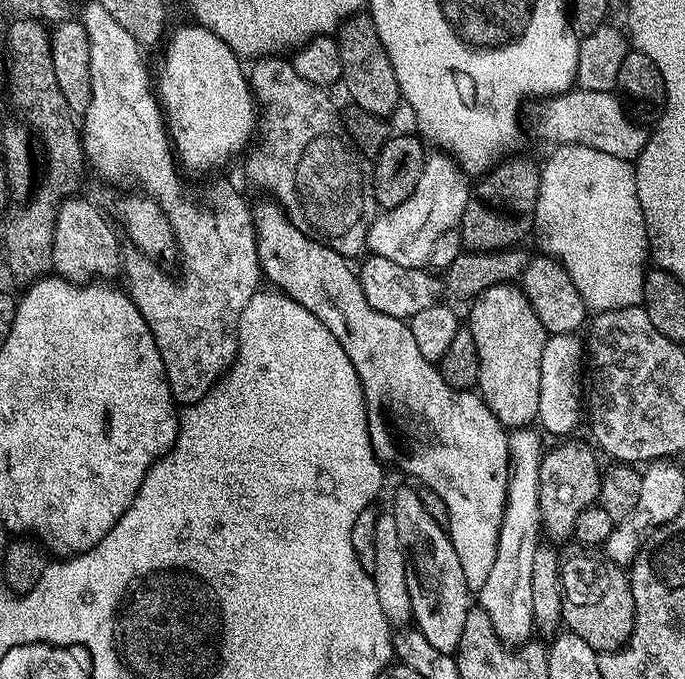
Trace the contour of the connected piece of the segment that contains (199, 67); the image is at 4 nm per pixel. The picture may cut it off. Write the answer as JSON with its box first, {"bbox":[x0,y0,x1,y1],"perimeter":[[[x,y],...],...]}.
{"bbox":[154,22,257,168],"perimeter":[[[189,22],[171,36],[163,45],[164,61],[160,73],[155,73],[154,91],[174,141],[175,155],[183,167],[220,168],[231,156],[238,155],[257,131],[252,85],[245,69],[240,69],[241,57],[218,34]]]}

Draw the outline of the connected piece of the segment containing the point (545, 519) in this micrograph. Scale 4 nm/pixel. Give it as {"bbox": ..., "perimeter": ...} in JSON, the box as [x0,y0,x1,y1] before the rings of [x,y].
{"bbox":[538,438,602,541],"perimeter":[[[568,438],[553,444],[556,445],[549,452],[547,449],[540,458],[538,474],[540,522],[549,541],[571,541],[576,531],[578,514],[593,507],[600,499],[602,464],[596,461],[597,453],[591,447],[588,449],[586,445],[579,444],[576,438]]]}

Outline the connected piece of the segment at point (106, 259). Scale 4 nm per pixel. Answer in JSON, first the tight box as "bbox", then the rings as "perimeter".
{"bbox":[52,194,122,284],"perimeter":[[[80,194],[69,196],[57,210],[54,222],[52,268],[71,284],[90,284],[93,282],[112,282],[122,272],[121,237],[117,229]]]}

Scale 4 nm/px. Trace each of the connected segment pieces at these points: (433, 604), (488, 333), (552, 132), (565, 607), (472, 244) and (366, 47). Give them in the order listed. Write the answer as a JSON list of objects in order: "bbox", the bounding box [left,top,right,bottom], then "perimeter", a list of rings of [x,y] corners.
[{"bbox":[390,487,470,653],"perimeter":[[[414,487],[400,488],[392,496],[390,511],[398,526],[398,538],[404,547],[406,558],[406,586],[410,590],[410,606],[415,631],[423,634],[426,642],[434,646],[434,650],[455,653],[458,642],[462,638],[462,626],[466,622],[466,614],[470,607],[470,593],[466,586],[466,577],[462,575],[462,565],[458,562],[458,553],[450,542],[445,525],[434,522],[426,506],[422,506],[422,498]]]},{"bbox":[466,282,548,429],"perimeter":[[[512,282],[490,286],[471,301],[470,307],[466,328],[472,333],[474,346],[478,346],[479,394],[505,429],[529,427],[538,414],[542,352],[548,331],[538,322],[524,291]]]},{"bbox":[536,90,648,162],"perimeter":[[[575,90],[560,93],[559,96],[549,96],[536,108],[536,132],[549,140],[549,145],[585,144],[594,150],[602,150],[602,154],[614,154],[614,158],[632,162],[640,155],[644,144],[648,141],[648,132],[631,115],[626,114],[625,105],[619,95],[612,92],[599,93],[596,90]]]},{"bbox":[560,555,636,653],"perimeter":[[[595,555],[572,556],[563,561],[560,566],[560,589],[562,590],[562,614],[564,615],[563,627],[569,632],[578,634],[582,642],[586,642],[596,653],[615,652],[628,643],[634,626],[636,603],[634,594],[630,590],[628,573],[613,560],[601,559],[601,564],[596,564]]]},{"bbox":[458,156,540,253],"perimeter":[[[516,156],[513,160],[499,161],[483,178],[475,181],[471,199],[458,231],[465,249],[470,252],[488,253],[493,249],[510,249],[523,245],[524,235],[533,231],[536,219],[536,200],[540,196],[540,169],[528,156]]]},{"bbox":[336,10,402,118],"perimeter":[[[361,10],[355,16],[349,16],[338,29],[336,36],[338,50],[342,54],[342,85],[348,91],[348,100],[370,110],[370,114],[381,118],[391,117],[396,107],[401,107],[400,85],[402,81],[394,78],[394,66],[390,66],[390,54],[378,38],[378,26],[367,11]]]}]

